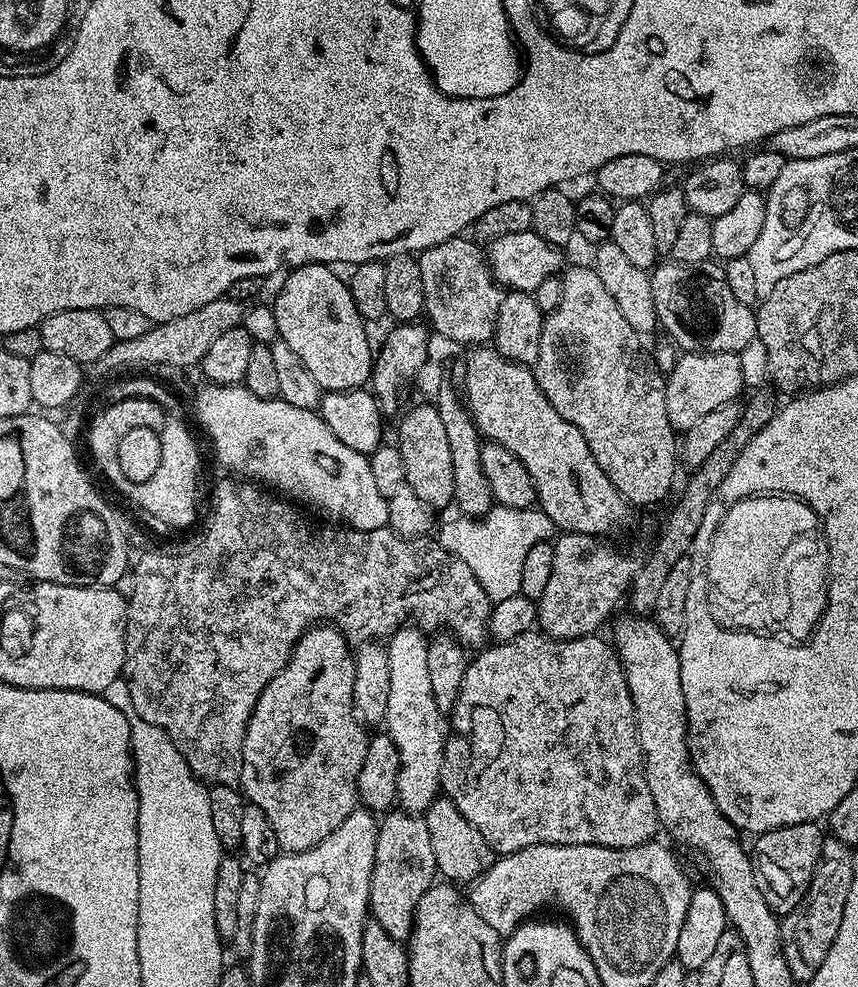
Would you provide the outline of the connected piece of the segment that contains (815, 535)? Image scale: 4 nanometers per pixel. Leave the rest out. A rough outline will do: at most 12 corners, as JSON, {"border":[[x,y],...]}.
{"border":[[740,500],[708,551],[729,630],[807,640],[828,605],[824,525]]}

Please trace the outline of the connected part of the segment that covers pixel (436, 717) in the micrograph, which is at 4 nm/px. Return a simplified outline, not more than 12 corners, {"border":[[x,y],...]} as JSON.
{"border":[[428,640],[386,642],[386,735],[398,746],[401,809],[441,795],[446,716],[426,667]]}

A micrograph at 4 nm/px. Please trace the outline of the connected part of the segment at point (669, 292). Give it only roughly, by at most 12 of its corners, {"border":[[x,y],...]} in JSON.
{"border":[[657,263],[654,310],[685,353],[739,354],[756,314],[719,263]]}

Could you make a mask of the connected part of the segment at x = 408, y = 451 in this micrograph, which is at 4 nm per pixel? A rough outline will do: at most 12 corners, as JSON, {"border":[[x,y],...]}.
{"border":[[435,403],[399,417],[404,483],[429,508],[454,501]]}

